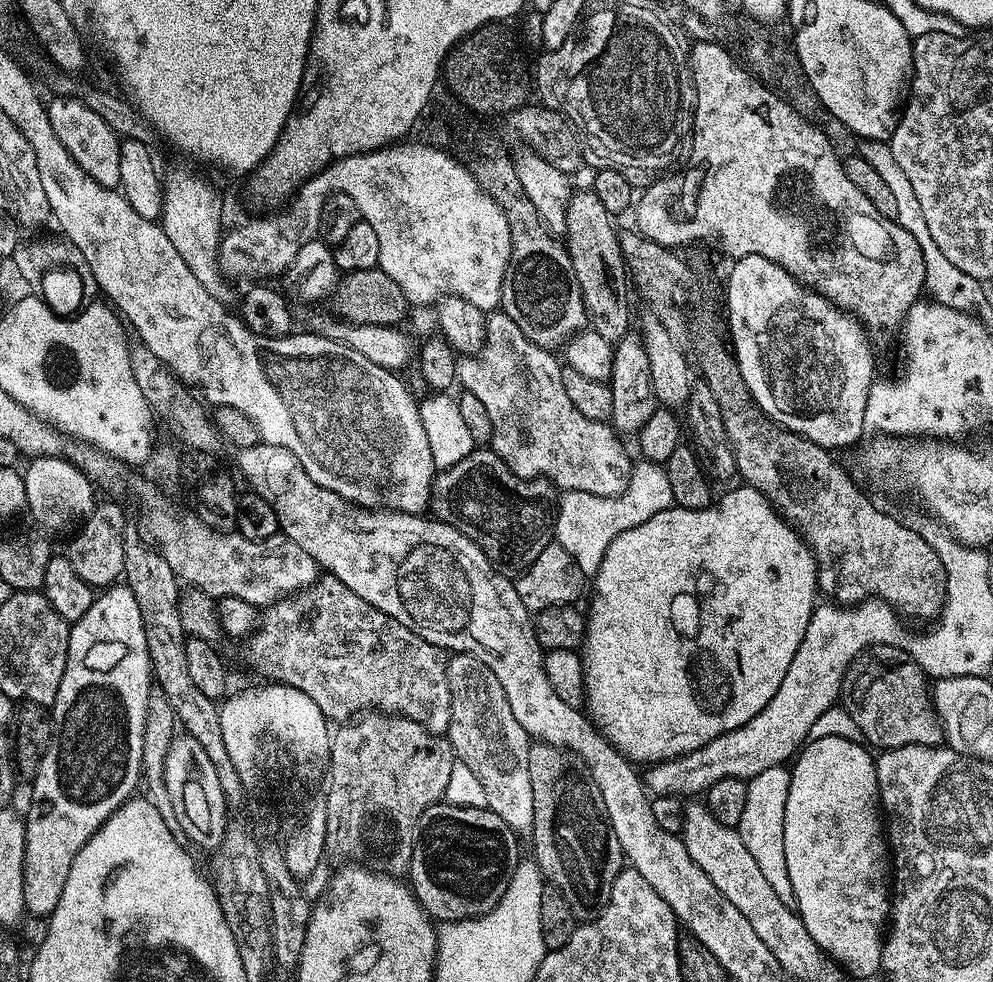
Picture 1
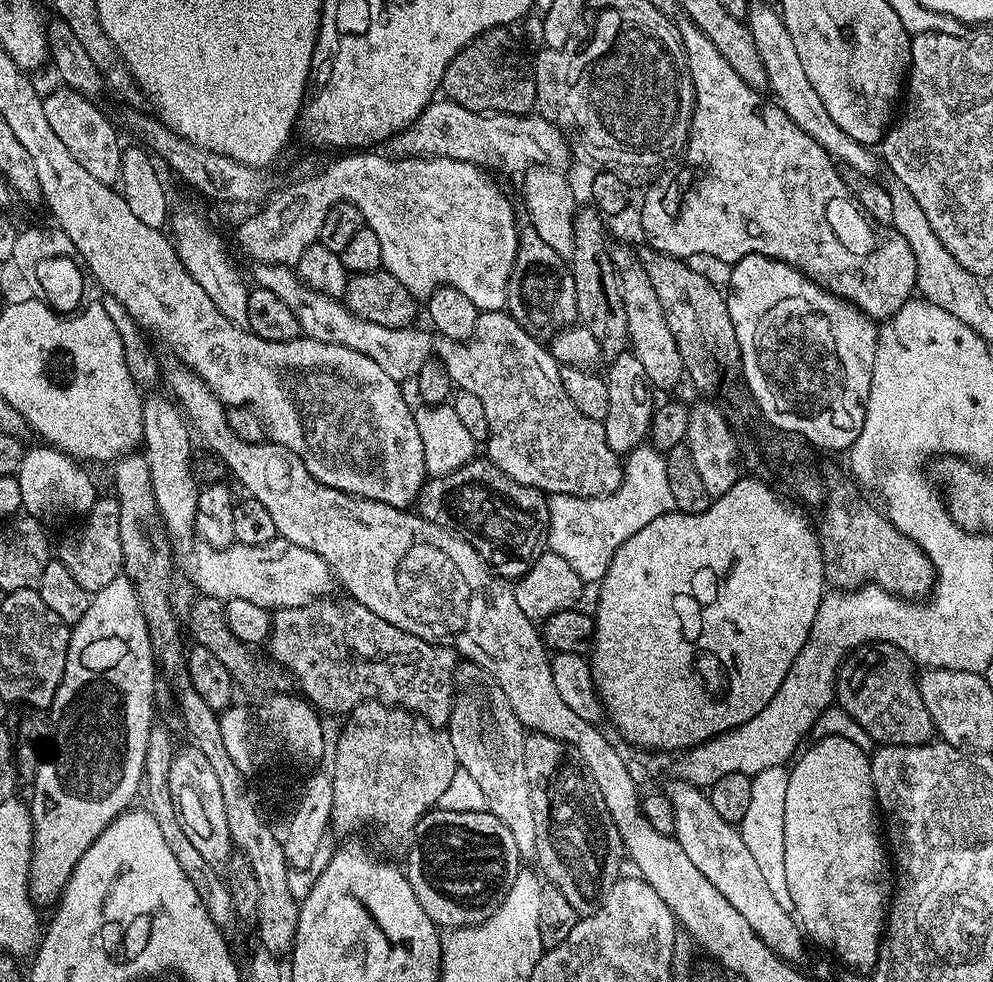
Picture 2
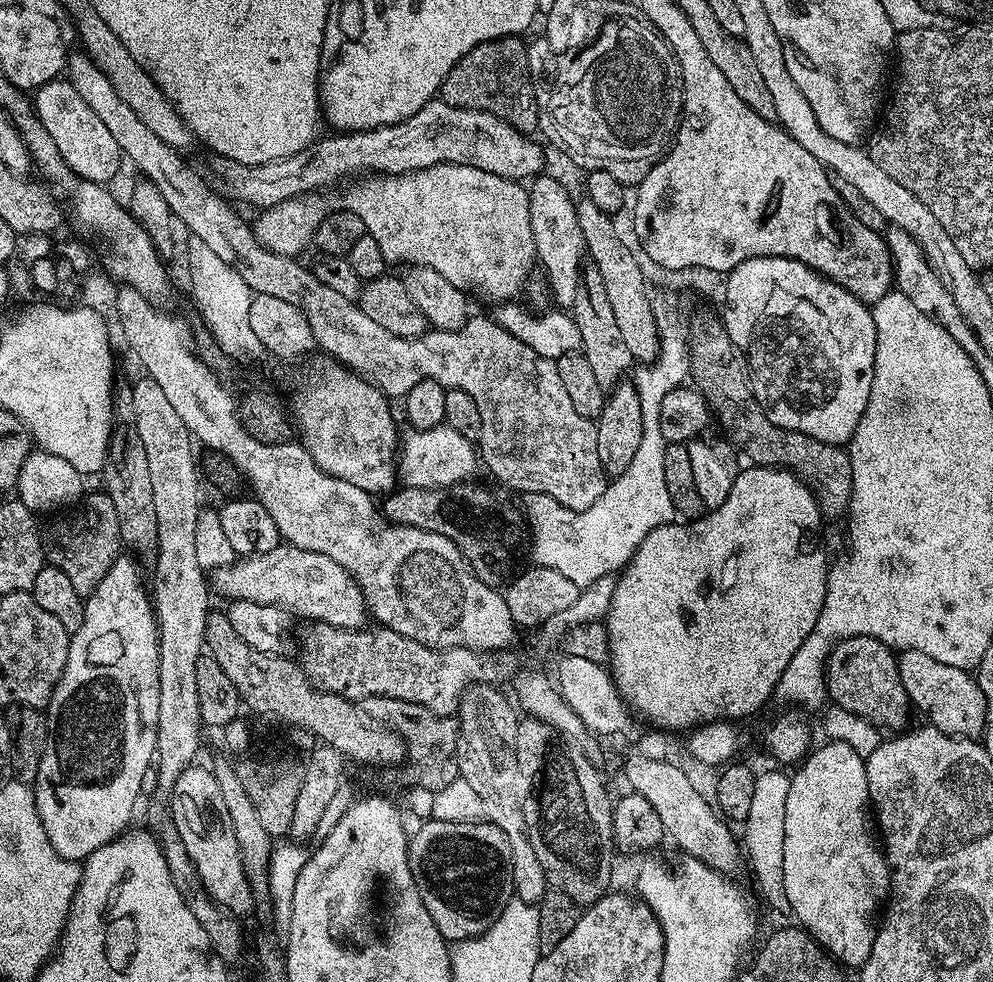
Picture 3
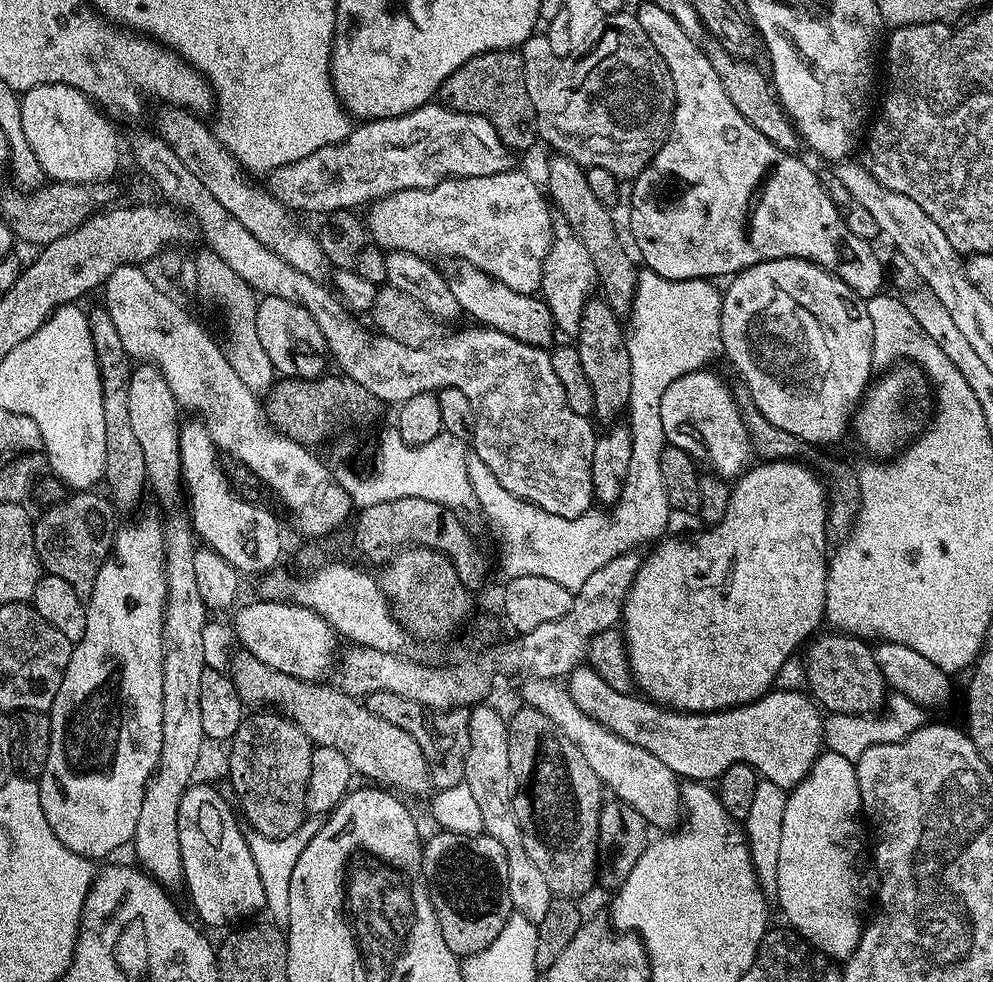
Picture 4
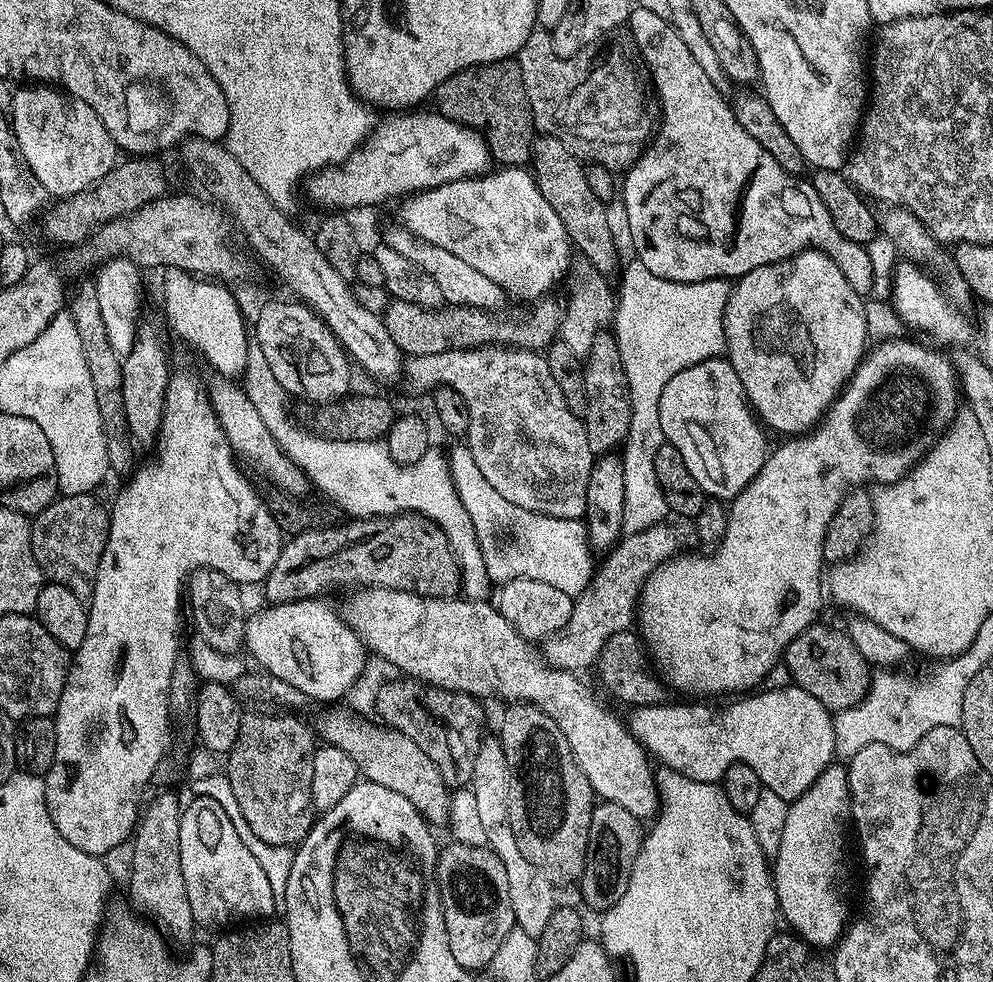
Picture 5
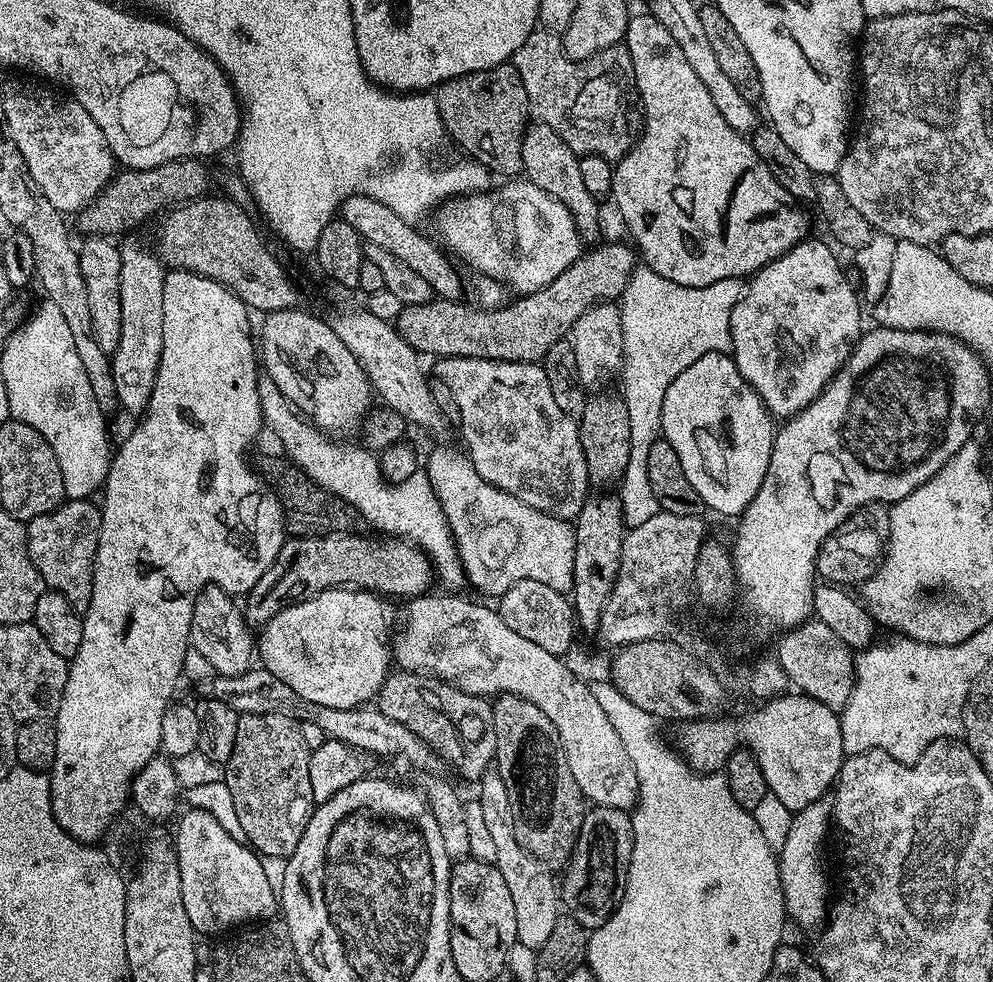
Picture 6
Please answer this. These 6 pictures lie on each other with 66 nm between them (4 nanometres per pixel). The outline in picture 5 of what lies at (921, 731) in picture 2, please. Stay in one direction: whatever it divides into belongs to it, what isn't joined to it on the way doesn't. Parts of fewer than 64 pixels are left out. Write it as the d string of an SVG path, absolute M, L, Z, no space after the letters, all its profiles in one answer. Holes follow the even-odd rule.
M817 622L807 628L784 651L783 667L788 669L791 683L798 685L806 694L814 694L822 706L835 714L853 708L862 702L874 675L866 658L858 652L848 633L831 628L825 622Z

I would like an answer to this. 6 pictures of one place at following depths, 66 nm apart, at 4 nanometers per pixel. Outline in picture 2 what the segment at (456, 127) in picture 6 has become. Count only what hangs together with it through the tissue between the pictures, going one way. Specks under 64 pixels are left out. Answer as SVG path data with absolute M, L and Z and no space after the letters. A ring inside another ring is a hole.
M507 27L491 28L478 34L446 66L442 92L471 112L506 116L527 116L537 107L536 77L533 65L516 52L516 40Z

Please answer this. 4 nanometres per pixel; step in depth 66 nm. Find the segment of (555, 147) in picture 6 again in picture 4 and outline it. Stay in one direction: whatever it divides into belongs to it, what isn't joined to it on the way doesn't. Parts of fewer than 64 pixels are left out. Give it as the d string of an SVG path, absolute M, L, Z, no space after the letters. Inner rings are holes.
M556 154L552 161L548 164L548 188L546 184L546 196L554 205L555 211L561 212L563 223L570 226L572 235L578 238L578 242L582 242L582 246L586 246L586 250L590 253L590 262L594 262L594 270L598 281L599 291L602 295L602 300L613 309L616 315L620 318L627 317L632 311L632 299L636 293L636 274L638 271L637 265L632 265L633 253L627 252L624 249L624 244L620 241L620 232L616 229L616 224L612 221L609 205L598 202L598 197L590 190L590 182L586 182L586 171L583 167L576 164L570 157L563 154Z

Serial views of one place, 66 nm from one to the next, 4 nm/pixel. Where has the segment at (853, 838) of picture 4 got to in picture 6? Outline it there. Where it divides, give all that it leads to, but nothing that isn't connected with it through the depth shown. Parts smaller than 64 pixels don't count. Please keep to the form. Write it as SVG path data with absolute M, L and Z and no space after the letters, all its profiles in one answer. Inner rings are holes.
M827 799L819 800L814 802L810 806L806 806L806 810L795 813L792 817L792 825L790 826L790 835L786 838L786 846L782 846L782 850L778 853L778 859L780 862L780 877L782 878L782 894L784 895L784 901L786 902L786 910L788 911L787 919L792 920L800 928L813 928L813 930L819 929L821 925L827 921L828 910L830 907L830 892L828 896L828 880L824 877L824 839L828 836L828 828L830 832L830 825L832 824L832 805Z

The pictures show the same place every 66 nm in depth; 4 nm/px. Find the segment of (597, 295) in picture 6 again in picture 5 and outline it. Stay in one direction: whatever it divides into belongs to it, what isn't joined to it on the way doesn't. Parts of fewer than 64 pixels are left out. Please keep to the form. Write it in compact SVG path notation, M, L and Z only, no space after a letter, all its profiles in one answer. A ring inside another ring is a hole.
M541 299L525 307L528 309L517 316L504 316L499 311L451 306L423 308L414 306L414 302L392 300L384 309L382 319L386 330L390 332L390 338L394 338L394 346L398 346L408 358L489 346L544 350L557 339L560 319L564 316L564 304L552 299Z

